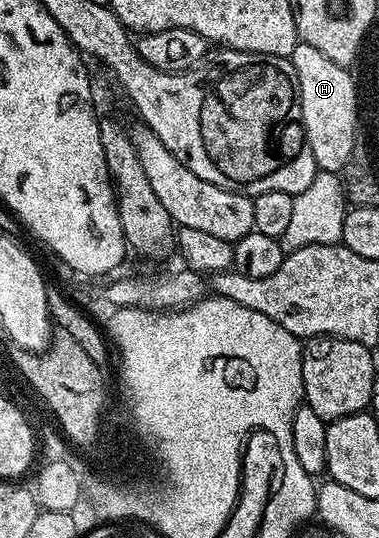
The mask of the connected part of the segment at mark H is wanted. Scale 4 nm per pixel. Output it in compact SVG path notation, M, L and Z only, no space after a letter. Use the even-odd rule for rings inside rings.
M299 41L288 56L296 69L298 78L298 100L302 110L302 124L306 130L306 144L316 157L319 171L340 173L352 157L356 142L354 134L358 131L358 91L354 88L354 79L347 68L336 61L324 57L320 49Z

